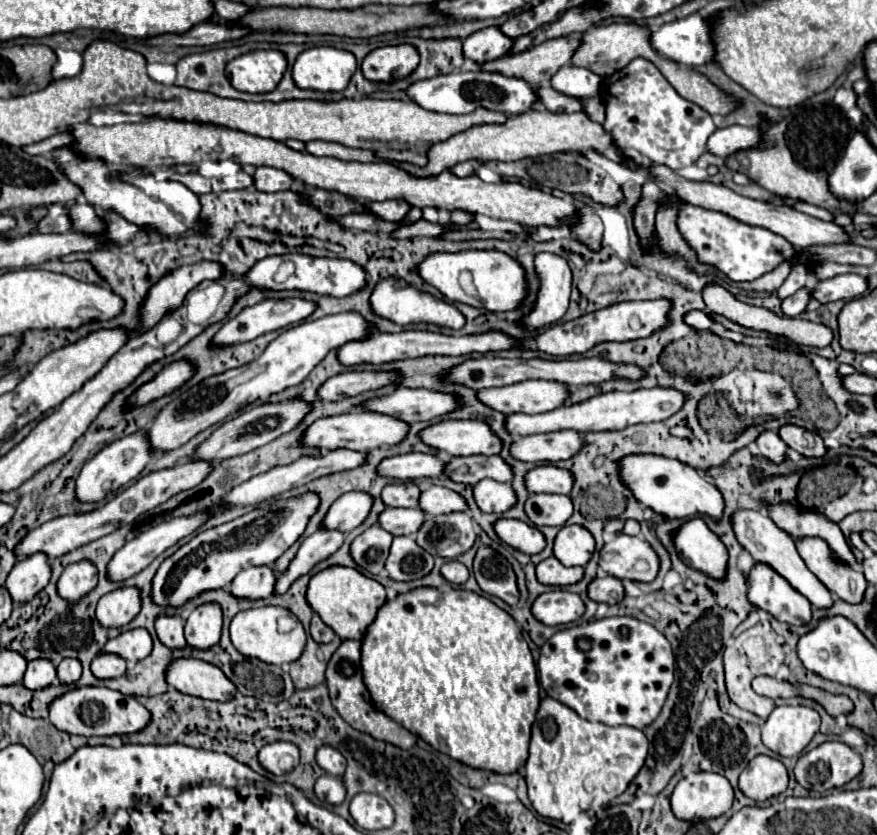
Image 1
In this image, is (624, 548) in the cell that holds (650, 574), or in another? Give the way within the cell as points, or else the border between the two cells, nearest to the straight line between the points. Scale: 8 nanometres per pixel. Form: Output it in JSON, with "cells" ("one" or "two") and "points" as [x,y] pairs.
{"cells":"one","points":[[652,560],[633,551]]}

